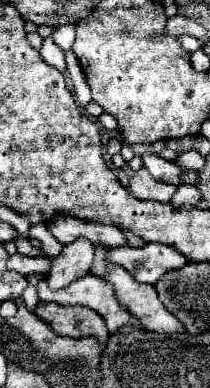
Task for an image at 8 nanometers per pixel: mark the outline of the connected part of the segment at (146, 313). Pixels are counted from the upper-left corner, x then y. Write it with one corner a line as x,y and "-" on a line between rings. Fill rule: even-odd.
95,245
95,263
93,263
93,267
91,267
91,275
95,275
95,277
99,277
99,279
103,279
103,281
107,281
107,283
113,285
119,305
125,307
133,317
137,317
137,319
145,325
145,329
149,329
149,331
171,333
171,331
183,329
183,325
161,305
155,287
153,287
153,285
137,283
121,265
115,265
115,263
107,261
107,253
109,253
109,247
107,247
107,245

